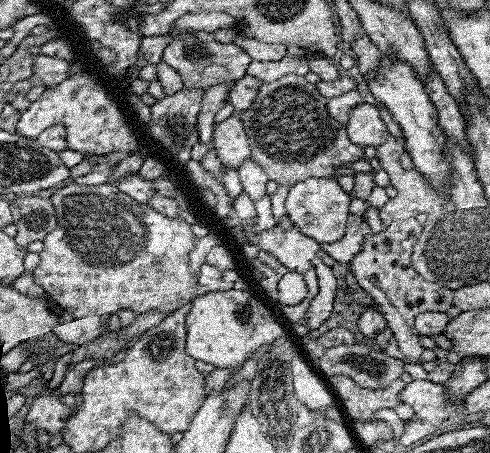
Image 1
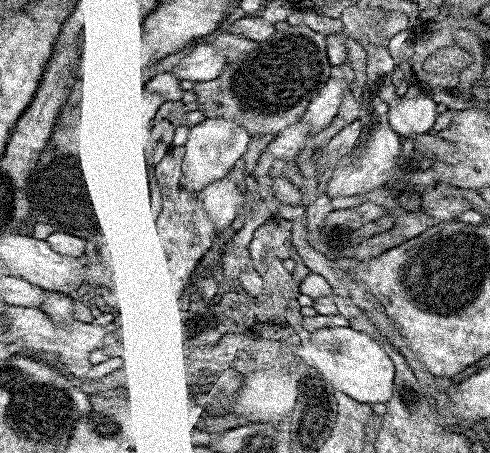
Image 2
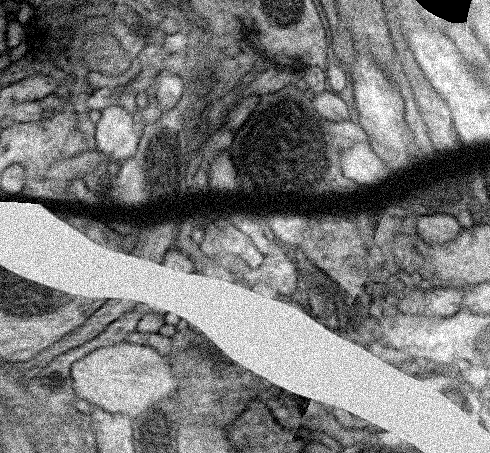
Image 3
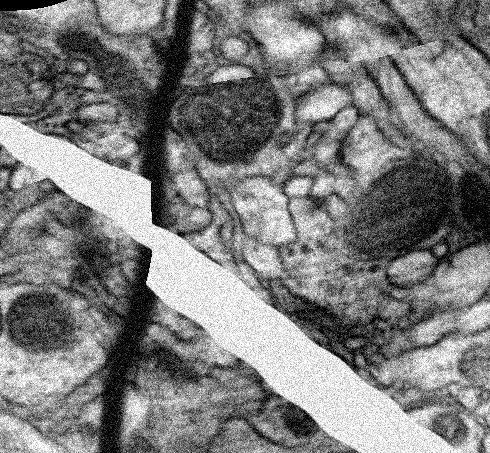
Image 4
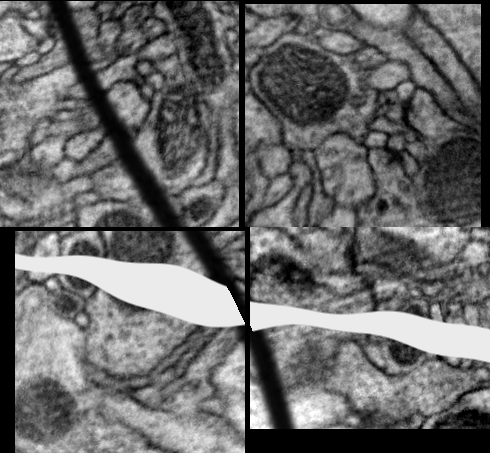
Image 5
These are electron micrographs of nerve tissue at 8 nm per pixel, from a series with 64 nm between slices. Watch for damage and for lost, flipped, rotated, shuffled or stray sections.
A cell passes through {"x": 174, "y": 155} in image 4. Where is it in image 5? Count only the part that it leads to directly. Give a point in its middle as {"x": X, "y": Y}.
{"x": 255, "y": 127}

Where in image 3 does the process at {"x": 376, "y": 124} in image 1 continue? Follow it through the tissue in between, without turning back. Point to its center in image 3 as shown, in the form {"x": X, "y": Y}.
{"x": 363, "y": 165}

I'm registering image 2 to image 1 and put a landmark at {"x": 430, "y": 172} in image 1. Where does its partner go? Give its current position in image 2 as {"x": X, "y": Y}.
{"x": 73, "y": 106}

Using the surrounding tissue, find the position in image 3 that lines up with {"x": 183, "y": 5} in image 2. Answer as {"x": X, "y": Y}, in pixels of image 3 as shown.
{"x": 385, "y": 105}

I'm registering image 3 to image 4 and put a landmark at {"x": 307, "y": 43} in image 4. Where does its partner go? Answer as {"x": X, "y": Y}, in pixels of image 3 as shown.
{"x": 389, "y": 101}

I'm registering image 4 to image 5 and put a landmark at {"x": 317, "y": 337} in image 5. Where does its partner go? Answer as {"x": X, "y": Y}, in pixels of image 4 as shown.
{"x": 202, "y": 415}

